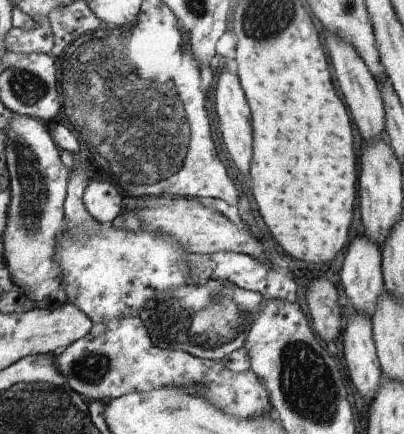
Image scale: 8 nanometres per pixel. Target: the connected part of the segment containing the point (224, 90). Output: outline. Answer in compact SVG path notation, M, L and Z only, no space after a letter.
M228 67L221 70L216 84L216 90L212 94L213 114L216 114L216 122L220 124L222 140L226 146L226 158L232 160L242 174L248 174L250 158L252 158L252 124L250 124L250 108L244 98L244 88L237 74L231 72Z

